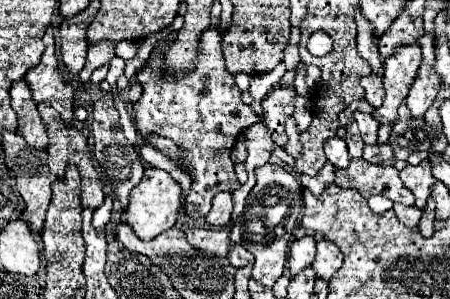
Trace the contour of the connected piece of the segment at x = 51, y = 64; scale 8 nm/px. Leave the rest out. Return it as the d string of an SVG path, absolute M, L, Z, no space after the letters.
M50 24L47 27L43 42L47 44L41 62L27 70L25 80L31 86L33 100L39 102L49 102L61 118L71 124L73 120L73 86L67 82L63 72L59 70L59 60L57 60L55 40L53 40L53 30Z

